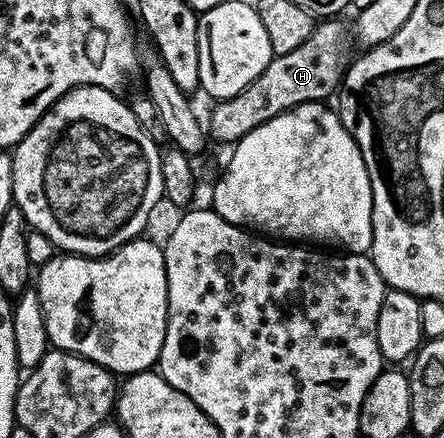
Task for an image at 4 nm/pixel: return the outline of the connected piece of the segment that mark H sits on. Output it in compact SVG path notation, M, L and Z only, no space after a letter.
M341 20L318 21L313 27L311 36L307 36L307 40L303 40L303 44L299 44L299 48L295 48L286 54L274 54L273 59L267 64L267 68L263 68L261 75L255 80L251 80L251 84L247 84L247 88L243 88L243 92L239 92L230 98L214 101L212 103L213 111L209 114L209 122L207 118L208 133L212 137L214 134L221 142L235 144L243 136L247 136L247 132L259 128L259 124L263 124L283 112L293 110L296 106L302 106L308 102L324 103L329 100L325 98L331 97L333 93L336 95L351 61L351 53L349 54L350 27L348 30L343 23L337 21Z

